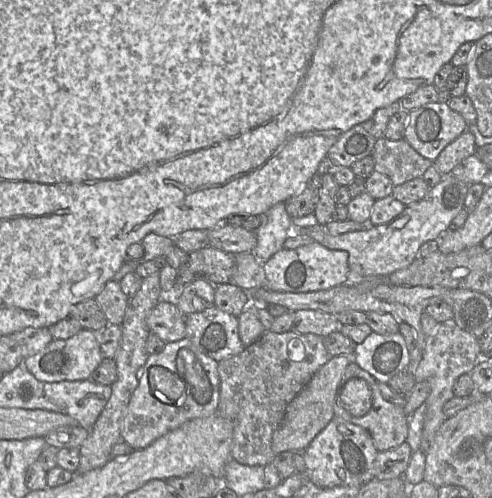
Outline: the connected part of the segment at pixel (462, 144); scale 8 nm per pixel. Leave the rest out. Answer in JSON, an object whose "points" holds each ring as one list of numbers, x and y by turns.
{"points":[[466,130,440,152,433,166,441,175,450,174,459,163,475,154,476,149,474,135]]}

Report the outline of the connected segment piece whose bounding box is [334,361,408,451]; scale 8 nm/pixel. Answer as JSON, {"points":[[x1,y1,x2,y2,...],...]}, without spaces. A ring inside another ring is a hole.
{"points":[[351,362,349,363,349,365,346,367,343,376,342,376,342,380,340,382,340,386,345,385,345,383,350,380,351,378,360,378,365,380,369,385,370,388,372,390,372,394,373,394,373,405,371,407,371,409,369,410,369,412,362,416,362,417,355,417,352,416,349,412,347,412,341,405,341,401,339,400,339,386,338,386,338,391,337,391,337,398,335,401,335,405,334,405,334,415,335,417,339,417,342,418,352,424,355,424,357,426,360,426,364,429,366,429,369,434,371,435,374,445,377,449,377,451,387,451,389,449,395,449,398,446,400,446,401,444,403,444,408,436,408,417,406,416,404,409,402,406,398,406,395,404,392,404,388,401,386,401,384,399,384,397,382,396,380,389,378,387,378,381,372,377,369,373,367,373,365,370,363,370,362,368,360,368,355,362]]}

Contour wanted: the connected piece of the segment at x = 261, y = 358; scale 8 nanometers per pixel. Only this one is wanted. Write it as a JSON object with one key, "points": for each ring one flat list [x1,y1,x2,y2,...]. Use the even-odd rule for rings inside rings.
{"points":[[291,330,285,333,265,331,256,342,246,347,240,354,218,363,220,397,217,414,233,423,232,459,244,465,262,467,273,461,276,454,271,447,272,436,281,424,287,406,330,358,332,357,326,350,321,336]]}

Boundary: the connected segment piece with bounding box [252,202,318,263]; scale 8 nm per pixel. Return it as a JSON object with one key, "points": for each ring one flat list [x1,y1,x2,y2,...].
{"points":[[283,202,271,207,263,216,263,222,256,231,257,244,252,253,262,263,283,249,283,243,291,234,291,225,298,227,316,226,315,215,291,218]]}

